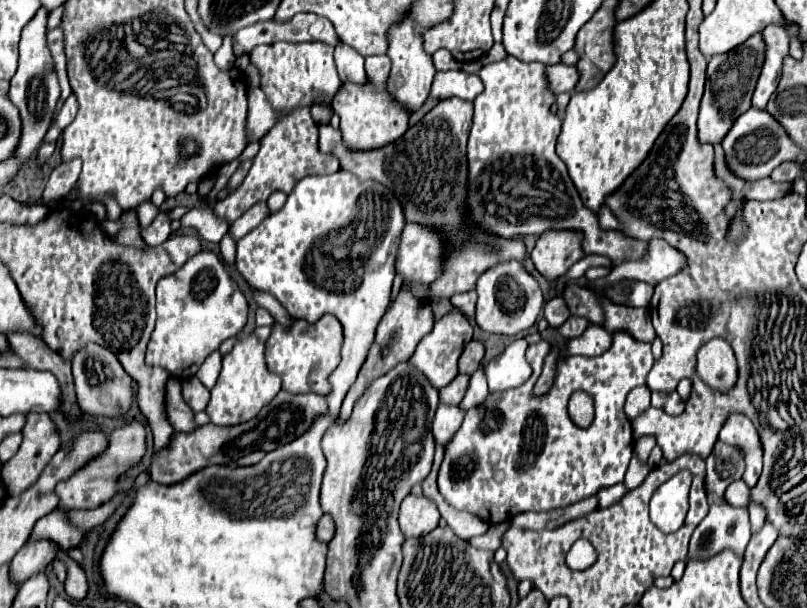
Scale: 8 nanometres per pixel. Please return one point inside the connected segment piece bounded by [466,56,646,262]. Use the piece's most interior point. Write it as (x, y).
(517, 185)

